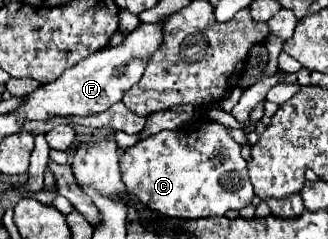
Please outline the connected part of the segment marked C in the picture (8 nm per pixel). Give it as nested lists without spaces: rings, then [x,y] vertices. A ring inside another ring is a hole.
[[[204,119],[174,131],[160,131],[128,147],[120,157],[120,171],[128,193],[166,217],[224,215],[226,211],[240,211],[254,197],[240,145],[228,135],[224,125]]]

